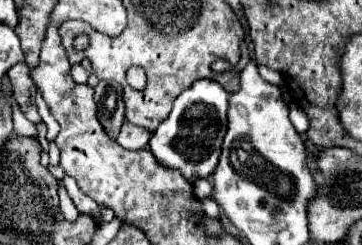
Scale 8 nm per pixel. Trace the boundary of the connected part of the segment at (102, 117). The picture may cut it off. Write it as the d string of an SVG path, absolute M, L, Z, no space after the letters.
M110 80L98 82L98 86L94 88L94 100L98 106L98 120L102 122L108 136L116 138L124 122L124 100L120 84Z

